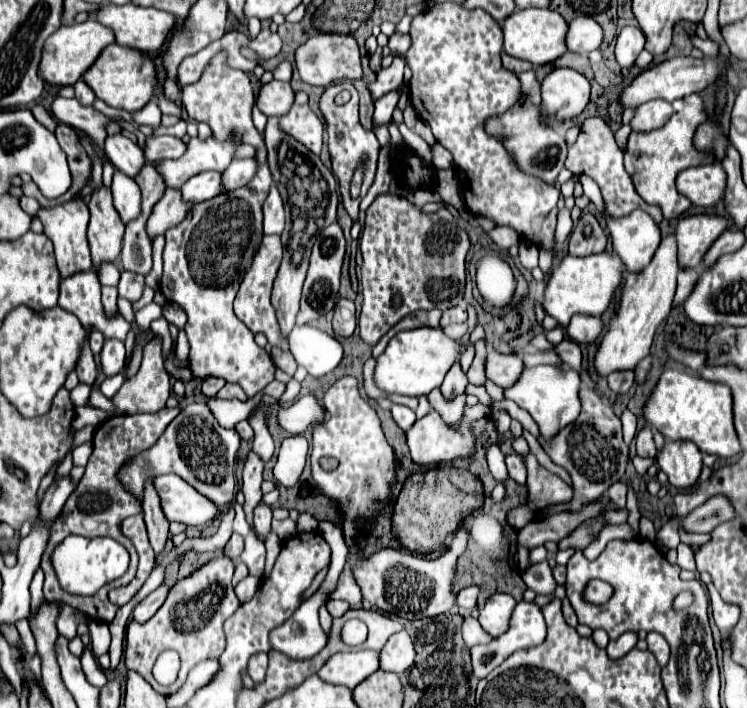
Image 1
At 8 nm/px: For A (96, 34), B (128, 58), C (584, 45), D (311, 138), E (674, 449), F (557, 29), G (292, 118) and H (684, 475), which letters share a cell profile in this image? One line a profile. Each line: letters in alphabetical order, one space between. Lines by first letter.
A
B
C
D G
E H
F

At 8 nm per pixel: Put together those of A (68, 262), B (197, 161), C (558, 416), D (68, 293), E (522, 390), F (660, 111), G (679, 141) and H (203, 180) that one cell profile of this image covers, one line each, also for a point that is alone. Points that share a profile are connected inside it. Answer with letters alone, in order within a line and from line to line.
A
B
C E
D
F
G
H

